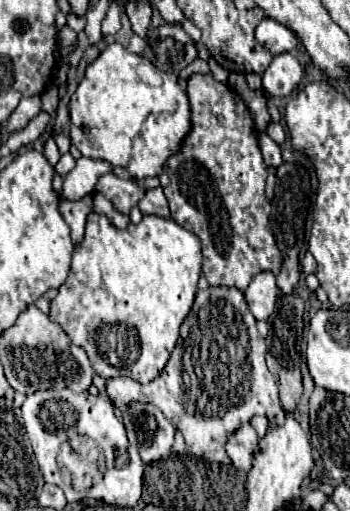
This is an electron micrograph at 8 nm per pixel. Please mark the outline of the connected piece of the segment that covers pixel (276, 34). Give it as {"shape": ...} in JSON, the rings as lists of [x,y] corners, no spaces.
{"shape":[[[262,19],[260,25],[256,27],[256,33],[254,33],[256,41],[260,45],[264,45],[272,55],[278,55],[278,53],[286,53],[286,51],[292,51],[296,49],[298,45],[298,39],[296,35],[284,27],[282,23],[274,21],[274,19]]]}

